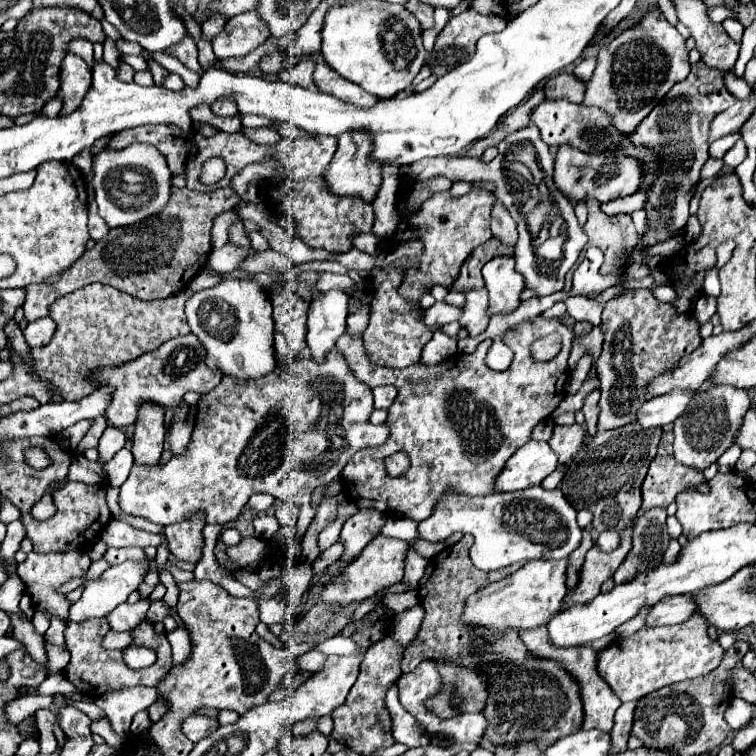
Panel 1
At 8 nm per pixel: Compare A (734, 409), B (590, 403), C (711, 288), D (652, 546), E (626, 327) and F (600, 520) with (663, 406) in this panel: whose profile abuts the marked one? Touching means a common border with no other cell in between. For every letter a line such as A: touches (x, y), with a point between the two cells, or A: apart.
A: touches (691, 401)
B: apart
C: apart
D: apart
E: touches (639, 409)
F: touches (647, 428)

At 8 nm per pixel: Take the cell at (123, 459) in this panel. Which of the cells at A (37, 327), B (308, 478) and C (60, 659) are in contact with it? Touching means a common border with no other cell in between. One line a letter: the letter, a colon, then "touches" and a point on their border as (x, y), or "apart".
A: apart
B: touches (128, 475)
C: apart

